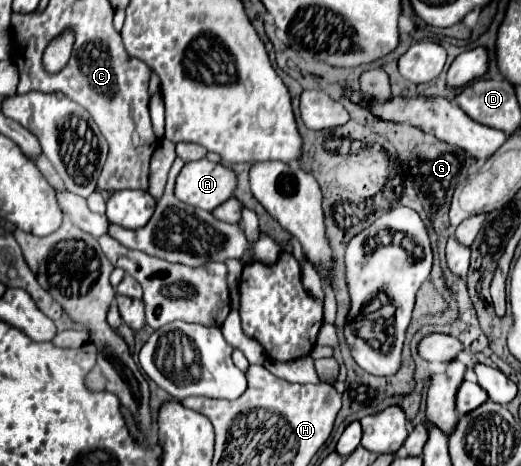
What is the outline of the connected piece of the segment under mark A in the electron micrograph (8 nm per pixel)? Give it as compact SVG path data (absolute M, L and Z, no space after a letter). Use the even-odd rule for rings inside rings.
M208 159L186 163L176 179L176 195L192 207L214 211L236 191L236 171Z

